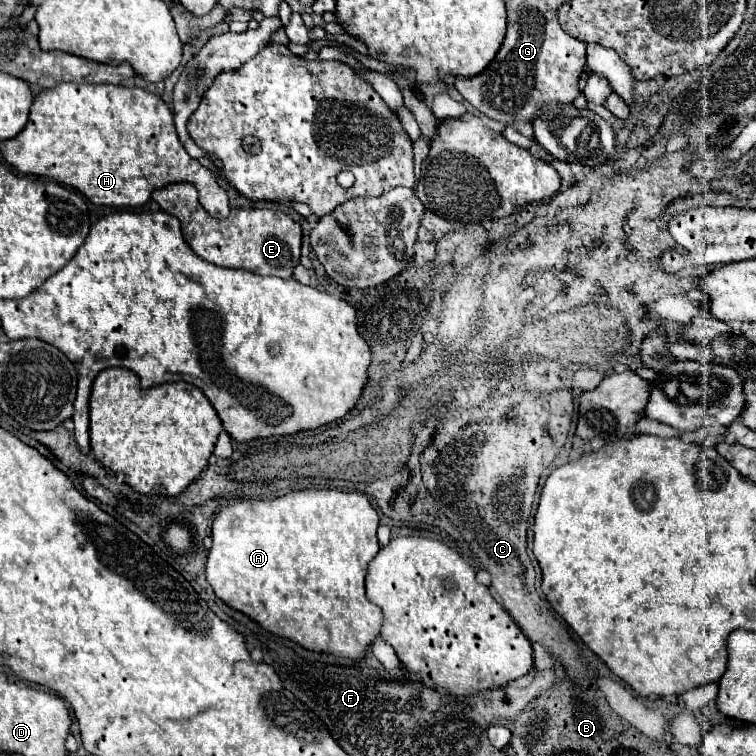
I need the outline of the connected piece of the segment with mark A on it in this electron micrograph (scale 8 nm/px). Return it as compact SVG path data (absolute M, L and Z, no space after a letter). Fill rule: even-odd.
M294 490L294 492L288 492L274 500L242 500L242 502L236 502L232 506L224 508L212 524L212 548L208 552L206 578L220 600L224 600L234 610L246 614L248 618L252 618L260 628L264 628L276 636L288 638L306 650L328 652L328 654L342 656L348 660L364 660L366 650L380 636L380 628L382 628L380 608L374 606L372 602L368 602L366 592L364 592L368 564L374 560L374 556L380 550L378 538L376 538L376 528L378 528L378 514L376 514L374 506L370 504L370 500L364 494L356 494L356 492L346 494L340 490Z

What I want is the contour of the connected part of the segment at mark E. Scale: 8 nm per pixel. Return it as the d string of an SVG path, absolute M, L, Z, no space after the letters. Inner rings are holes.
M180 182L160 188L152 194L152 198L160 204L160 208L172 216L176 216L182 224L182 234L192 250L216 264L226 268L244 268L262 276L278 276L292 278L294 266L300 262L300 244L302 230L300 226L278 210L242 210L232 208L230 216L224 220L214 220L206 214L206 210L198 202L198 192L192 184Z

